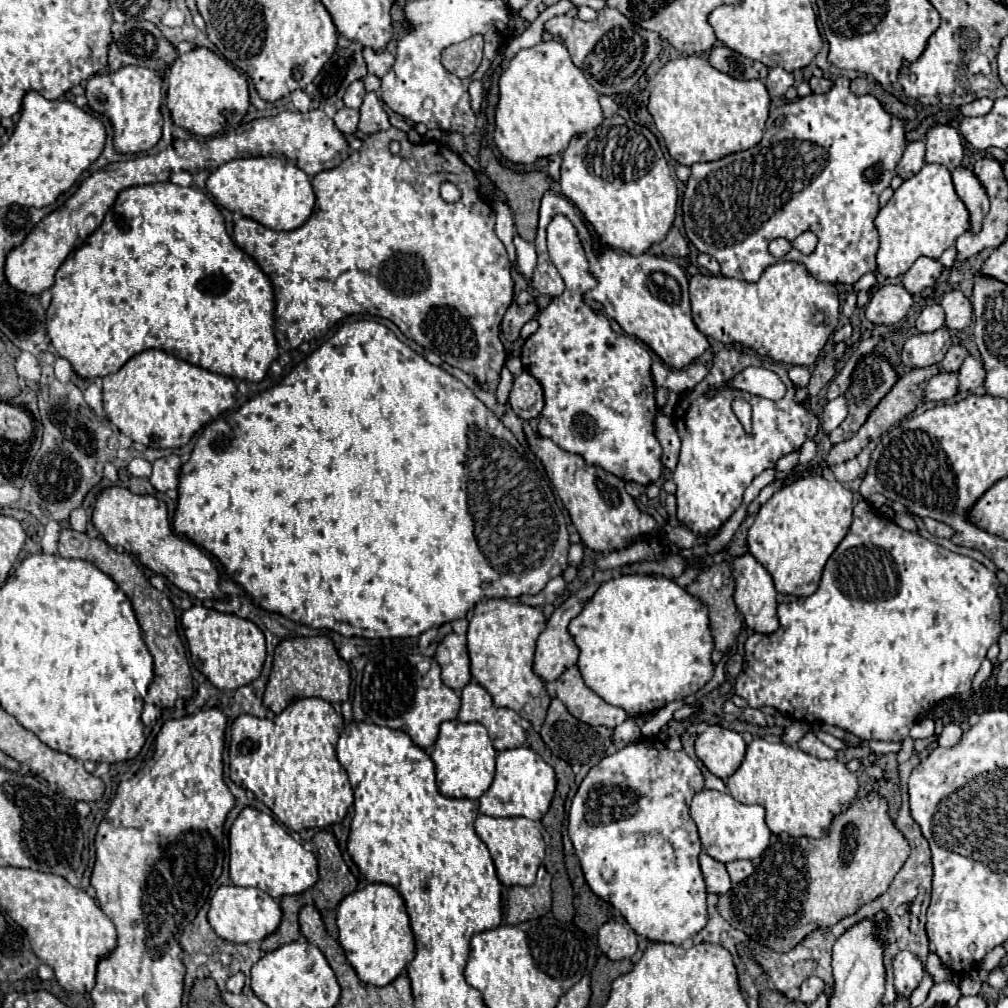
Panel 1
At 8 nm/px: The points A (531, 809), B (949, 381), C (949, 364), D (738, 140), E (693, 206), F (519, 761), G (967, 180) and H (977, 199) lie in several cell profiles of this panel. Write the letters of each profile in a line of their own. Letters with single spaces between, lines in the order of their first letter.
A F
B
C
D
E
G H

